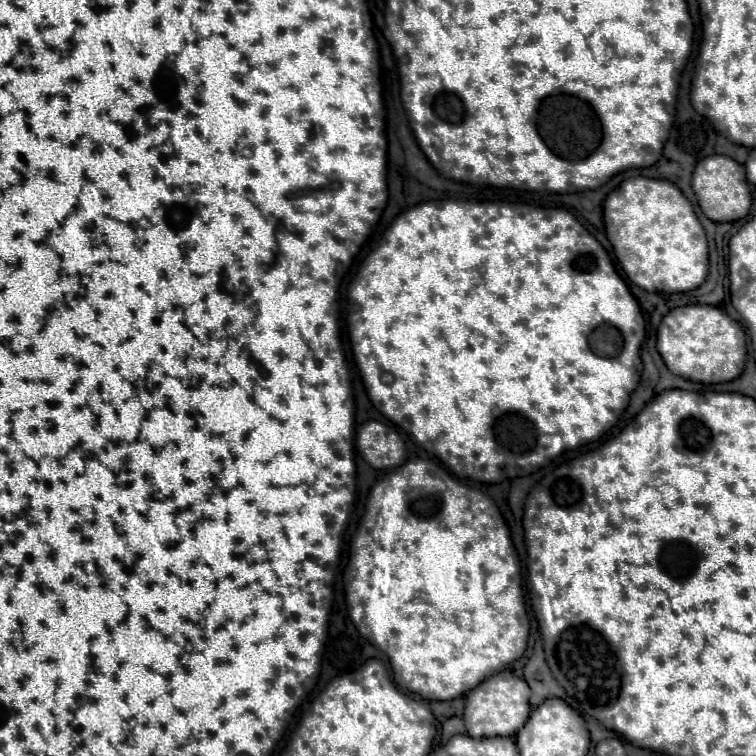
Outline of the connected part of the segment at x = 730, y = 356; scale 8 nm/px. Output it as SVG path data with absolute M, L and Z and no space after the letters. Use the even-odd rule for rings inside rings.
M684 305L664 315L656 349L674 375L706 385L732 381L746 365L746 333L738 321L714 305Z

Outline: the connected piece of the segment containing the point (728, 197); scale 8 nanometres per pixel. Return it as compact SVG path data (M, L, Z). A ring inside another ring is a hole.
M710 155L710 157L704 157L696 167L694 167L694 173L692 173L692 189L698 197L698 203L700 203L700 209L702 213L716 221L716 223L722 223L722 221L738 221L742 217L748 215L750 211L750 189L748 189L748 181L744 179L744 165L736 163L732 157L726 157L726 155Z

